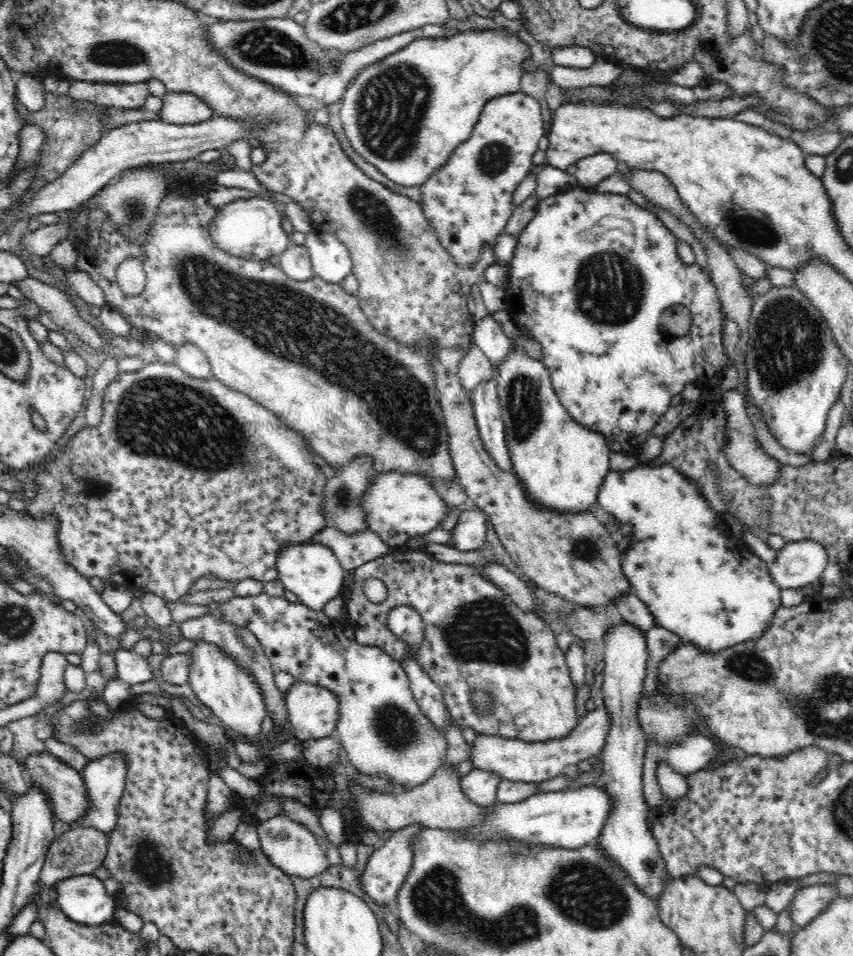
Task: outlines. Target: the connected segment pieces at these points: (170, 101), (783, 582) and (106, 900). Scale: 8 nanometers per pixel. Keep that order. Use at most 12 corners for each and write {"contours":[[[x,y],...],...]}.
{"contours":[[[191,92],[164,95],[161,122],[204,123],[212,106]],[[786,543],[768,565],[781,590],[802,590],[822,577],[823,544]],[[96,875],[58,880],[57,907],[81,925],[114,917],[114,899]]]}

